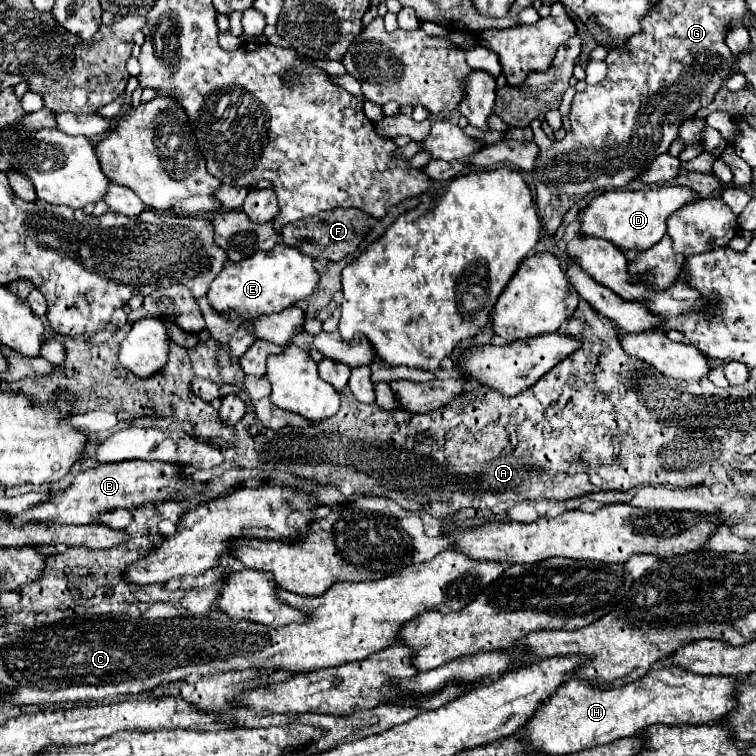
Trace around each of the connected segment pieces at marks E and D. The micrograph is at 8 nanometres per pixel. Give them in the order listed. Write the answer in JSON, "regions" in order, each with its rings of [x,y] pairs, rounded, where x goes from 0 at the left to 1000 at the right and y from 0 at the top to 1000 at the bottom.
{"regions":[[[[365,323],[354,333],[339,333],[315,349],[299,347],[291,365],[278,376],[275,399],[288,415],[304,418],[304,423],[325,426],[347,415],[373,413],[376,407],[392,402],[394,397],[407,394],[421,376],[421,360],[410,339],[397,336],[392,328],[378,323]]],[[[873,249],[873,251],[804,251],[783,262],[775,275],[767,278],[767,310],[799,315],[823,331],[852,333],[862,328],[881,310],[881,288],[899,272],[921,265],[921,254],[913,249]]]]}

